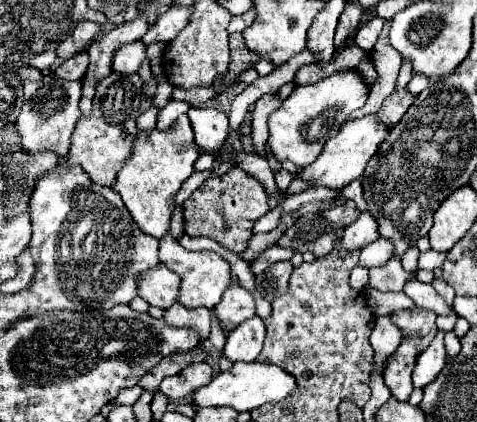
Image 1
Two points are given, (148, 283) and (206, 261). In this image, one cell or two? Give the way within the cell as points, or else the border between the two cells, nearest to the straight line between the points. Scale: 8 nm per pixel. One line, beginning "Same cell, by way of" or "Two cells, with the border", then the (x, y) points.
Two cells, with the border (160, 263), (165, 263), (168, 267), (170, 267), (171, 270), (173, 270), (173, 272), (176, 272), (179, 275), (180, 288), (178, 291), (177, 301)

